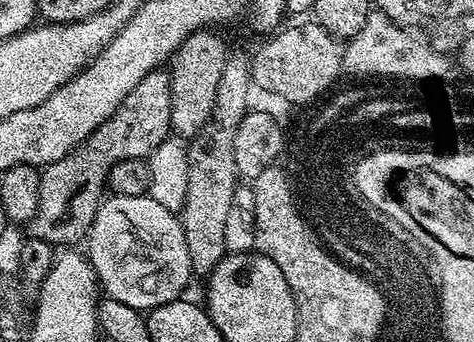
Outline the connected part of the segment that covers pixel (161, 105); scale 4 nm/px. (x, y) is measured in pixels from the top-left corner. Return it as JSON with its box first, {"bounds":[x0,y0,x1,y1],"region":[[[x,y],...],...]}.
{"bounds":[27,70,171,246],"region":[[[158,70],[147,74],[127,98],[111,114],[103,126],[99,126],[78,148],[73,148],[59,162],[44,165],[41,172],[41,185],[39,186],[39,206],[32,220],[27,225],[28,235],[34,240],[42,240],[54,246],[73,246],[76,240],[84,241],[89,235],[89,227],[97,213],[97,207],[101,205],[107,192],[109,183],[109,171],[113,164],[124,160],[145,160],[152,152],[171,136],[171,82],[169,73]]]}

